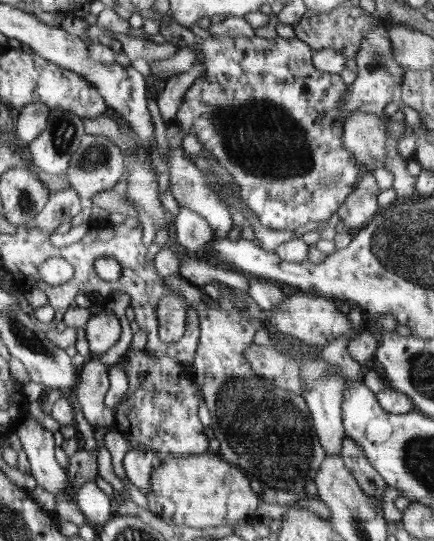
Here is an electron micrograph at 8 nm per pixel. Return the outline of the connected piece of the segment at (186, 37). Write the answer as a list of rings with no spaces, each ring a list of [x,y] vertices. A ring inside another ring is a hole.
[[[168,17],[163,23],[159,24],[159,32],[165,37],[166,42],[169,42],[176,46],[178,48],[178,51],[182,48],[192,48],[194,52],[196,52],[196,62],[202,62],[204,64],[204,68],[206,68],[205,74],[203,74],[202,77],[199,77],[192,83],[192,85],[189,87],[189,89],[185,92],[185,95],[183,96],[183,101],[181,105],[179,106],[176,118],[174,119],[174,123],[178,124],[180,126],[181,130],[183,130],[186,134],[196,134],[198,137],[198,140],[203,144],[203,146],[208,149],[213,156],[218,160],[218,162],[230,172],[230,174],[233,176],[234,180],[236,181],[236,184],[240,188],[240,196],[241,200],[244,201],[245,205],[248,206],[254,212],[262,226],[265,226],[266,228],[271,228],[272,230],[291,230],[294,231],[297,228],[300,228],[300,226],[304,226],[304,224],[308,224],[308,222],[314,222],[316,221],[323,221],[326,220],[326,218],[332,217],[332,214],[340,208],[340,206],[345,201],[345,198],[349,196],[349,194],[354,190],[354,187],[357,185],[357,182],[362,177],[363,171],[360,166],[357,165],[356,159],[354,158],[354,155],[352,152],[350,152],[343,143],[343,124],[339,120],[339,114],[341,113],[341,100],[343,100],[343,95],[346,92],[349,92],[349,86],[344,84],[344,81],[342,81],[342,78],[338,74],[324,74],[324,72],[320,72],[320,70],[316,70],[314,68],[314,64],[312,64],[312,56],[313,56],[313,50],[310,49],[310,46],[307,46],[304,44],[304,42],[301,42],[301,40],[298,40],[296,37],[294,38],[283,38],[278,35],[268,34],[268,33],[258,33],[255,34],[253,37],[248,36],[214,36],[213,39],[203,34],[202,30],[199,30],[196,28],[196,24],[194,24],[195,27],[192,28],[192,31],[187,29],[186,27],[183,27],[182,25],[179,25],[178,23],[174,22],[172,20],[172,17]]]

